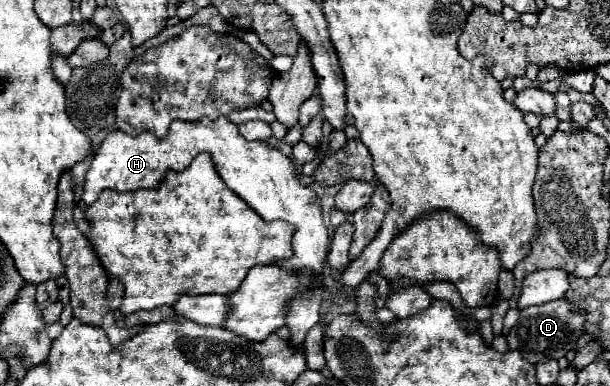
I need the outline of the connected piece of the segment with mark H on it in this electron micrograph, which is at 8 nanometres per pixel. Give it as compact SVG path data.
M220 117L216 121L200 119L200 121L172 121L170 129L164 139L156 139L152 133L140 133L136 137L124 133L124 131L112 131L102 141L100 149L96 151L96 157L86 173L84 181L84 193L82 201L86 205L92 205L98 195L104 189L114 191L138 191L138 189L152 189L158 187L164 179L166 169L184 171L190 161L198 153L210 153L214 157L216 169L224 183L240 195L264 221L270 219L282 219L286 223L294 223L294 239L292 239L292 257L286 261L274 261L274 265L288 269L288 271L300 271L310 269L314 275L310 279L308 289L302 293L302 297L292 299L286 305L286 327L290 329L290 345L296 349L302 349L304 337L310 327L314 327L320 321L320 307L324 301L332 301L339 306L356 306L356 299L350 299L336 291L328 289L322 283L322 269L324 259L328 255L332 237L328 233L328 227L322 221L322 207L320 197L312 191L312 187L304 187L296 179L296 165L292 159L282 155L278 149L266 145L264 141L246 141L236 125L228 121L226 117Z

